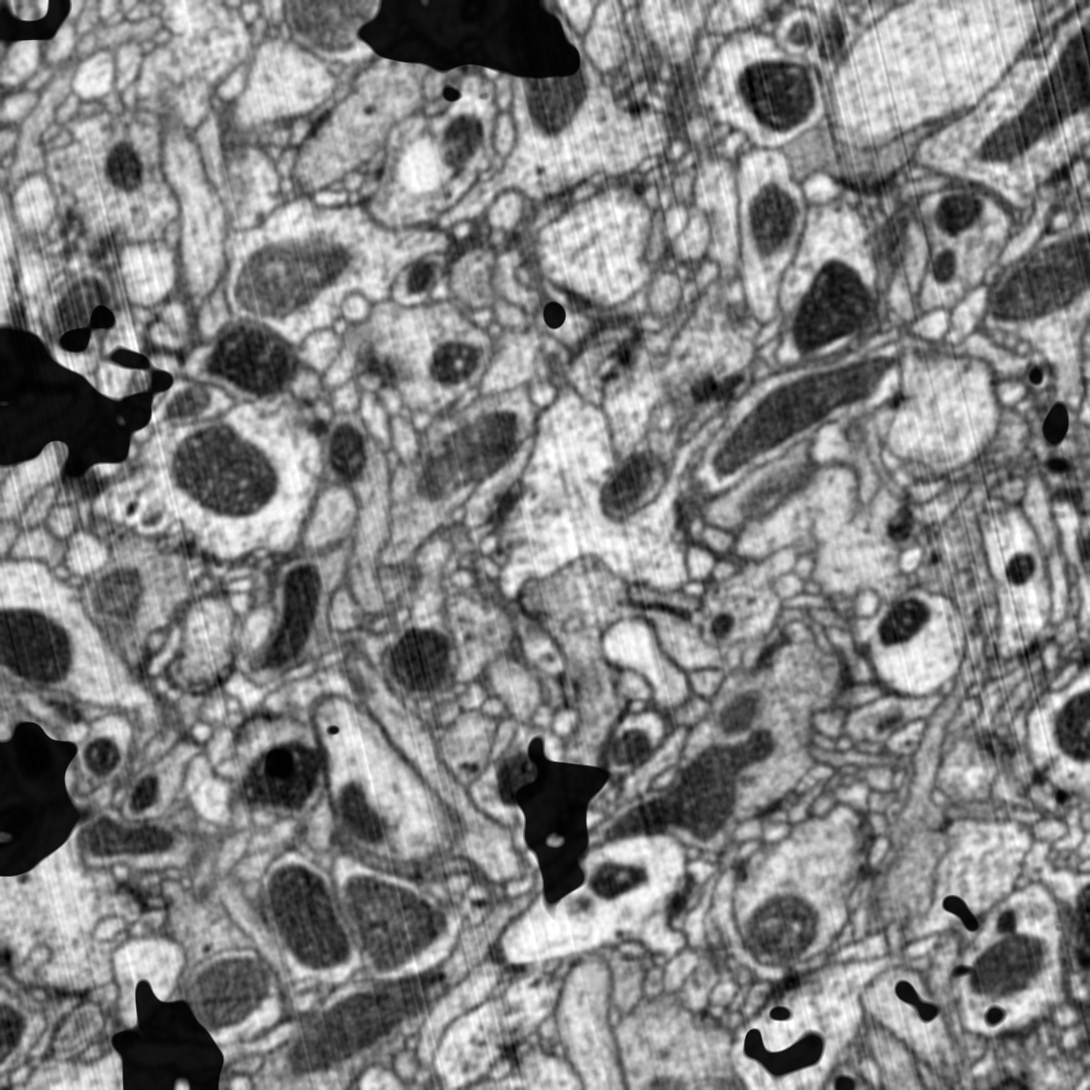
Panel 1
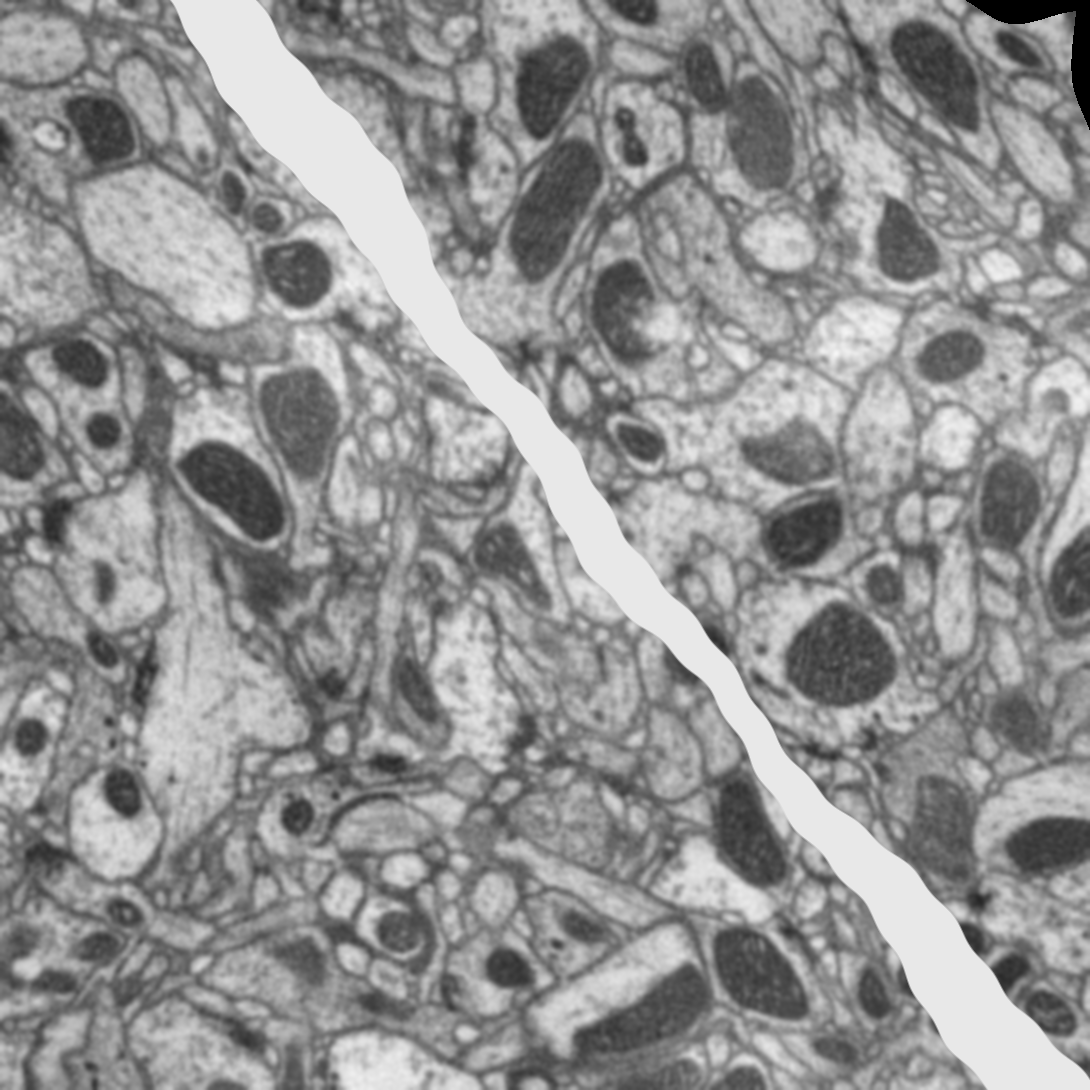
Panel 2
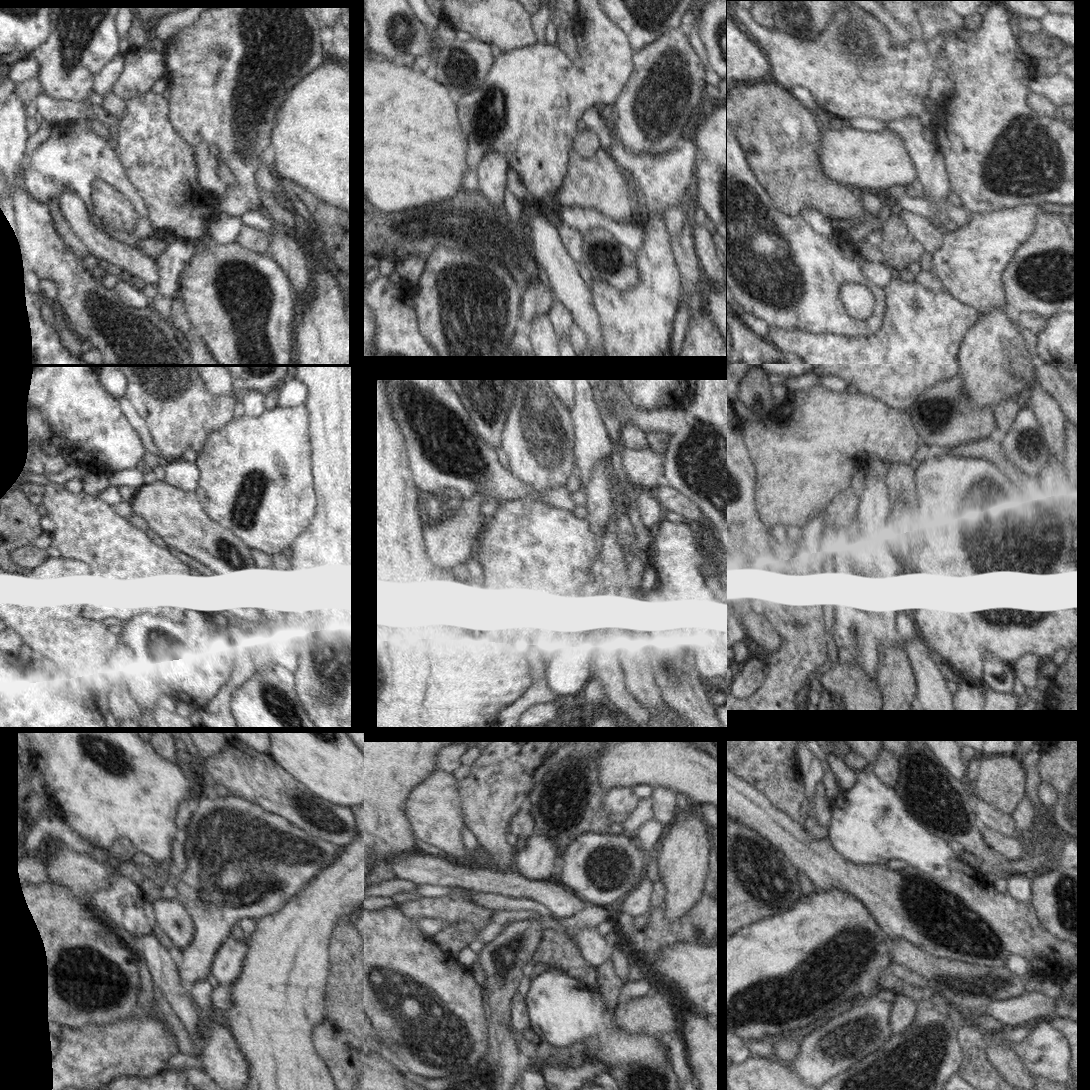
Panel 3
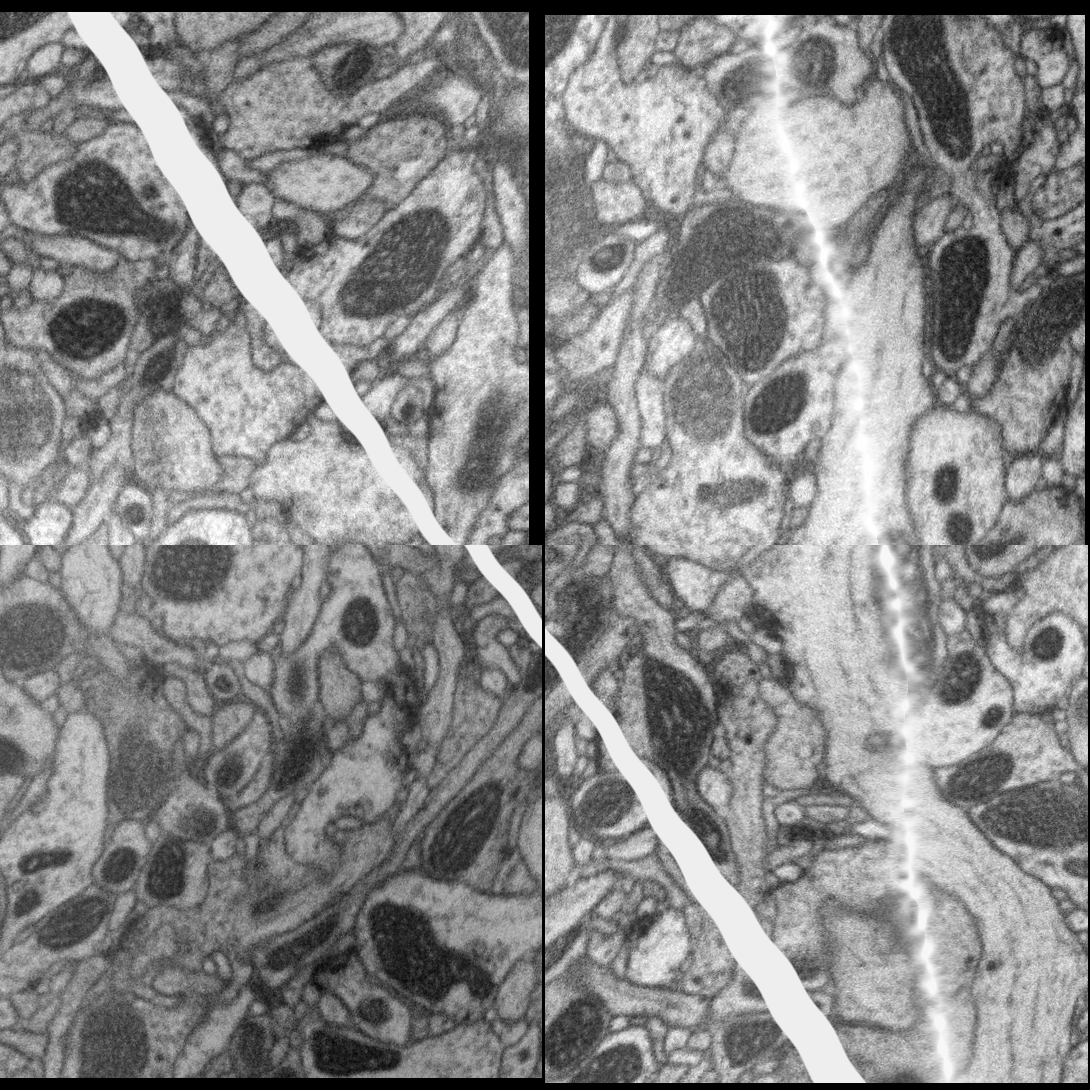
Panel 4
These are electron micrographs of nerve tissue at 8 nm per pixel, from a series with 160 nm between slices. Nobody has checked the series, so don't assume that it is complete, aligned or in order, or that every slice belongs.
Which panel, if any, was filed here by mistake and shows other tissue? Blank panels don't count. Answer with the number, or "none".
none

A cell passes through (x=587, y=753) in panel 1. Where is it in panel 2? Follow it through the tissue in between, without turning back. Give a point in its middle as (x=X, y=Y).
(x=467, y=780)

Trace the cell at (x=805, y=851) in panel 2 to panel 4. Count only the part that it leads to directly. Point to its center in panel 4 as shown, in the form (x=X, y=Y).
(x=227, y=720)

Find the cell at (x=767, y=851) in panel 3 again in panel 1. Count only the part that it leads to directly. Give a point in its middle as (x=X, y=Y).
(x=464, y=749)

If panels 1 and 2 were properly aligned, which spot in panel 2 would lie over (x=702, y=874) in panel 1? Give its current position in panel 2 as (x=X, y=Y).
(x=304, y=1066)

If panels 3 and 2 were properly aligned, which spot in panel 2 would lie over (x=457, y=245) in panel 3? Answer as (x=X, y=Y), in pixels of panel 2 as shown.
(x=284, y=370)

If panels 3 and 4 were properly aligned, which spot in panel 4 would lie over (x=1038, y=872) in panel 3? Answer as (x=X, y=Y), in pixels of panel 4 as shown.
(x=206, y=832)

